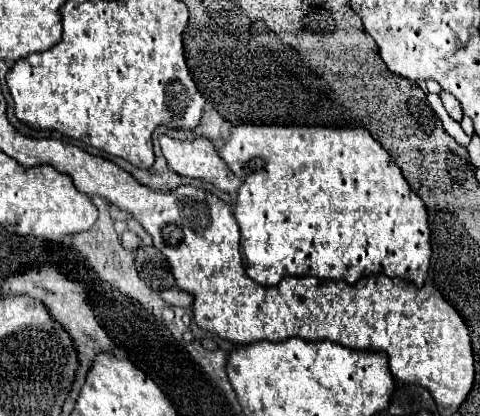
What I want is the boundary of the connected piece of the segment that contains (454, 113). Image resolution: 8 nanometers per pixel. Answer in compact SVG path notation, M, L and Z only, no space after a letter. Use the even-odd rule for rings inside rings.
M441 92L439 96L441 96L441 100L443 100L443 106L445 106L447 114L449 114L453 120L461 122L461 118L463 118L463 112L461 112L461 106L459 106L457 98L455 98L453 94L449 94L449 92Z

